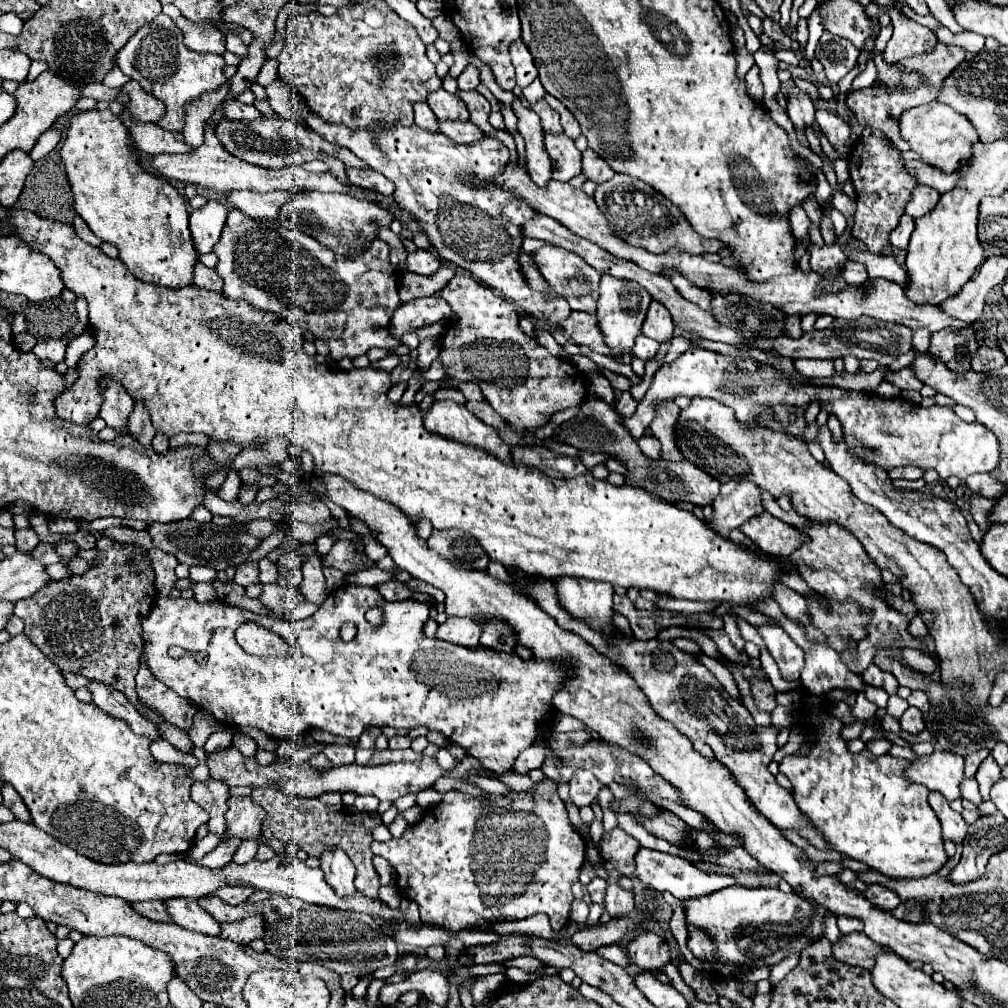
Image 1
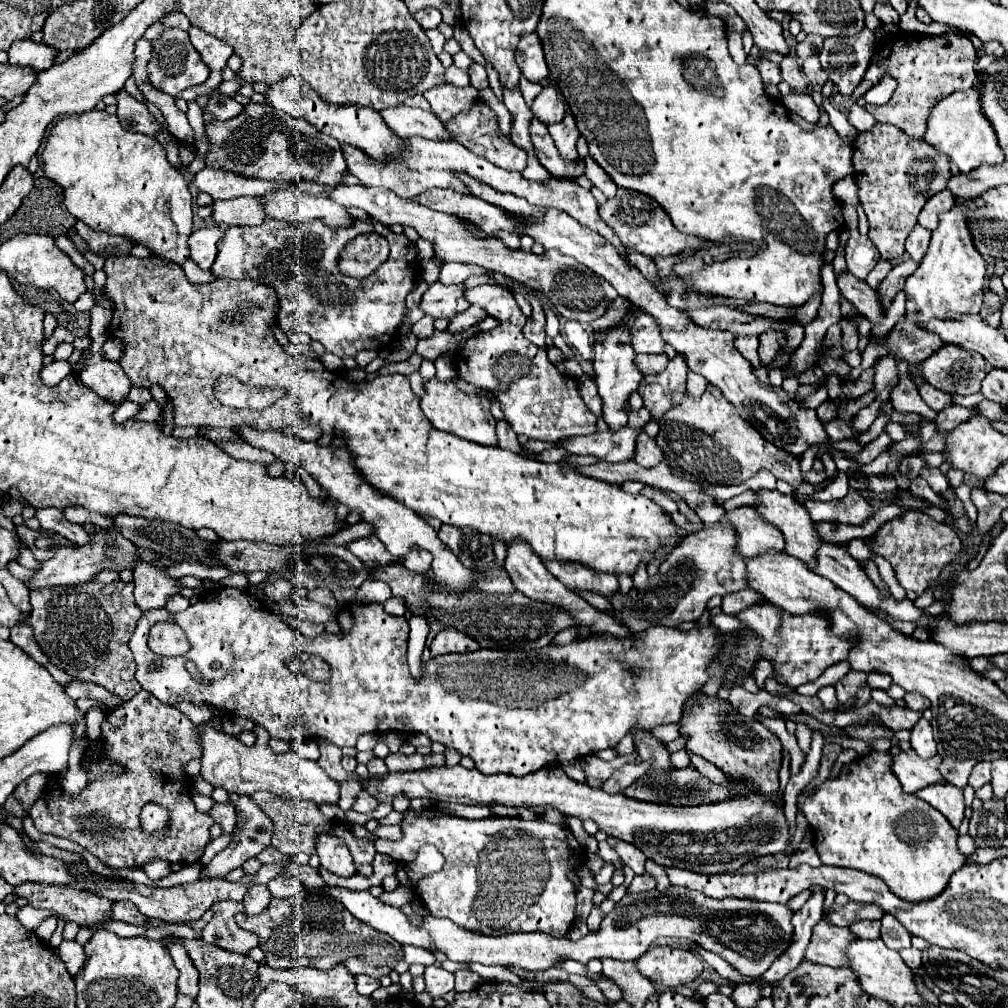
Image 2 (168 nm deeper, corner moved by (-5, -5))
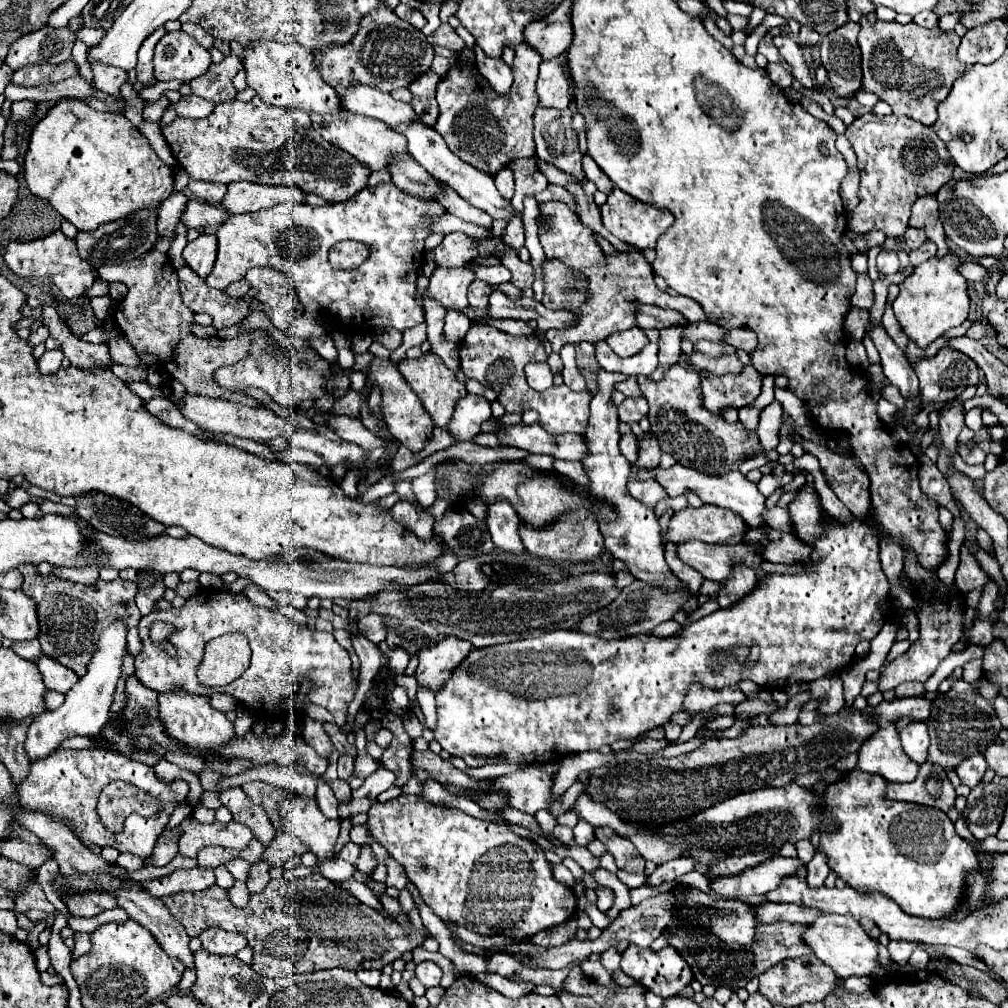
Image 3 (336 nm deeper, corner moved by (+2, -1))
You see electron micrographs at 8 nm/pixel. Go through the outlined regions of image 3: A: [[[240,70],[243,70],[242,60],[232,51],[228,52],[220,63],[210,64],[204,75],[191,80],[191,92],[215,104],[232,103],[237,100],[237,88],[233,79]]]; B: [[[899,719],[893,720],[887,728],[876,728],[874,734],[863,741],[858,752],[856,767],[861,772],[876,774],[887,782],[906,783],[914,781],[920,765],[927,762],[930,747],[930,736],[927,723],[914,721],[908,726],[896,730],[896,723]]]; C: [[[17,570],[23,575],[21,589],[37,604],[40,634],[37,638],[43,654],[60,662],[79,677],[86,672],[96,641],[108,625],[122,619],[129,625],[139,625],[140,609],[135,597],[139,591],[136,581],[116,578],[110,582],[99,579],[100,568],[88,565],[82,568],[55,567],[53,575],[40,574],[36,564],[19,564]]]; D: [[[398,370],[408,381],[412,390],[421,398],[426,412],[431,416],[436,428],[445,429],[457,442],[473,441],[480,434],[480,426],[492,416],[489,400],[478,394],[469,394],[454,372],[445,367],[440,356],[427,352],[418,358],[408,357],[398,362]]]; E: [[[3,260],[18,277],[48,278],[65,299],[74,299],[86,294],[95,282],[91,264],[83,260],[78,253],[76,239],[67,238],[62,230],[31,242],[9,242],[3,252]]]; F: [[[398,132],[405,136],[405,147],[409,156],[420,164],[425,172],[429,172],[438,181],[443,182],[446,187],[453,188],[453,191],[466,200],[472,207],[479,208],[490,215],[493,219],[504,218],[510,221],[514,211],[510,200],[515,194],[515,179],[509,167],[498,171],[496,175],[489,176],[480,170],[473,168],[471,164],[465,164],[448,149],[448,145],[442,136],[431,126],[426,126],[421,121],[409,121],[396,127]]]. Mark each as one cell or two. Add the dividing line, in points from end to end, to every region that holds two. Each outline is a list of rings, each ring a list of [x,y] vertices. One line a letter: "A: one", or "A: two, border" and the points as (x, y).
A: one
B: two, border (899, 732), (900, 747), (919, 765)
C: two, border (53, 575), (78, 581), (85, 585), (91, 584), (98, 579)
D: two, border (467, 394), (463, 395), (455, 403), (453, 413), (445, 429)
E: one
F: two, border (493, 176), (494, 185), (500, 195), (506, 201), (509, 201)

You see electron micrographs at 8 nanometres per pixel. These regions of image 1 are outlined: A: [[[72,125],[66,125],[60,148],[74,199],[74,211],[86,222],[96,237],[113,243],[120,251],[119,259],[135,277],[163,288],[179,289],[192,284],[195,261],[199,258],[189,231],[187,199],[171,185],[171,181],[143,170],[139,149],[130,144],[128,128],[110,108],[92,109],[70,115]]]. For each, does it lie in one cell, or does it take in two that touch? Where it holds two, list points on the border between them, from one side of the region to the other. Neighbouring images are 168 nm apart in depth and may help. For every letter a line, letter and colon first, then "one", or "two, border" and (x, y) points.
A: one

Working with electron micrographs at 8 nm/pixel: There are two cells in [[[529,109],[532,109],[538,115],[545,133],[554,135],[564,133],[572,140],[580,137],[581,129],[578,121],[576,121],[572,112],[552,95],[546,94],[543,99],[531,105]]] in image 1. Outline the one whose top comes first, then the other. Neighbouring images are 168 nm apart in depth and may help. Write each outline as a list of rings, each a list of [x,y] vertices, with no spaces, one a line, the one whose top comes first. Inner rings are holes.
[[[546,94],[543,98],[549,103],[550,107],[559,113],[563,133],[572,140],[578,139],[581,134],[581,129],[572,112],[561,101],[558,101],[558,99],[555,99],[550,94]]]
[[[544,98],[540,99],[538,103],[531,105],[529,109],[532,109],[538,115],[541,127],[544,129],[545,133],[554,135],[563,133],[559,113],[550,107],[549,103],[545,101]]]

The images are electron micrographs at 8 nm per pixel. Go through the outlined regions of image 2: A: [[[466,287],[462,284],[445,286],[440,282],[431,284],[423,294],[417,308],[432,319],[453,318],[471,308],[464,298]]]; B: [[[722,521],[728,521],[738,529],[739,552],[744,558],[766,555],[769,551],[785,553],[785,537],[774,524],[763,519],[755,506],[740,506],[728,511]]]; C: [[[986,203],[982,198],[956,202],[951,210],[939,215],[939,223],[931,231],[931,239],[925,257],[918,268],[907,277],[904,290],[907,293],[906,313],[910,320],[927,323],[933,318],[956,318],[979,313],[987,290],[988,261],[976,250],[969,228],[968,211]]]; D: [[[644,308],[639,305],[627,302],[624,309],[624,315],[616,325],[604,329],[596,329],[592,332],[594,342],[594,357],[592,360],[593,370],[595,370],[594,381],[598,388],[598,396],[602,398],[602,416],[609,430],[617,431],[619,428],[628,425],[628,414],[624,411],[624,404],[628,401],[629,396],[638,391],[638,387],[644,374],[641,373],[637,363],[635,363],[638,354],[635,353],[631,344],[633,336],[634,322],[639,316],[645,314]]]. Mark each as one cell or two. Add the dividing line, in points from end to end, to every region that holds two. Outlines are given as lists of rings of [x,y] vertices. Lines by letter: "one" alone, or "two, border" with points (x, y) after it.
A: one
B: one
C: one
D: one

